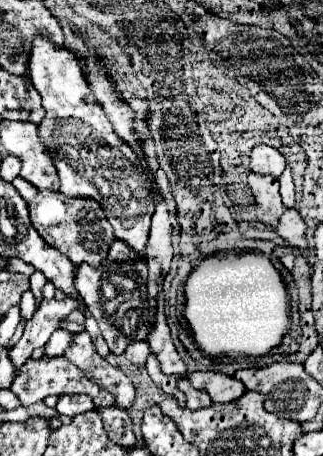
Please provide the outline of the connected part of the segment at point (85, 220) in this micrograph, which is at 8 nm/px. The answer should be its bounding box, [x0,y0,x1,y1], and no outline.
[29,192,115,268]

